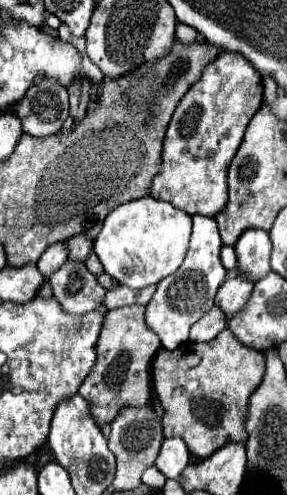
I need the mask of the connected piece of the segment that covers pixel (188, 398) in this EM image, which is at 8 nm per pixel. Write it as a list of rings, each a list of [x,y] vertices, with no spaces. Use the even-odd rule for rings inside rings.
[[[229,329],[221,331],[209,343],[187,341],[175,351],[161,349],[153,361],[153,389],[163,405],[165,437],[181,437],[187,449],[205,459],[225,443],[245,443],[247,433],[243,417],[247,415],[247,397],[259,387],[265,375],[265,355],[241,345]],[[189,379],[199,379],[199,391],[185,391]]]

